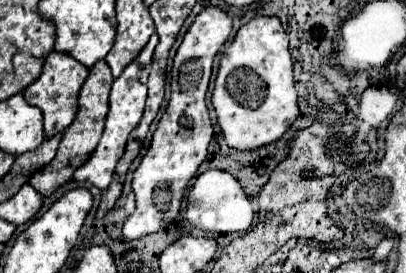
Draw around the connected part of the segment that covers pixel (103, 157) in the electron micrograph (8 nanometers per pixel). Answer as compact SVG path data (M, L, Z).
M152 34L152 38L148 40L148 44L140 52L140 56L132 64L126 66L126 70L124 70L124 74L120 78L114 80L112 90L110 90L110 112L108 112L108 118L106 118L104 134L100 138L98 148L92 152L92 156L74 172L74 180L78 180L78 182L90 182L92 186L96 186L102 192L110 186L112 176L114 176L114 170L116 170L116 164L118 164L118 160L124 154L126 140L128 140L130 132L136 128L136 124L140 122L142 112L144 112L146 80L148 80L150 62L152 62L152 54L154 54L156 44L158 44L158 34Z

